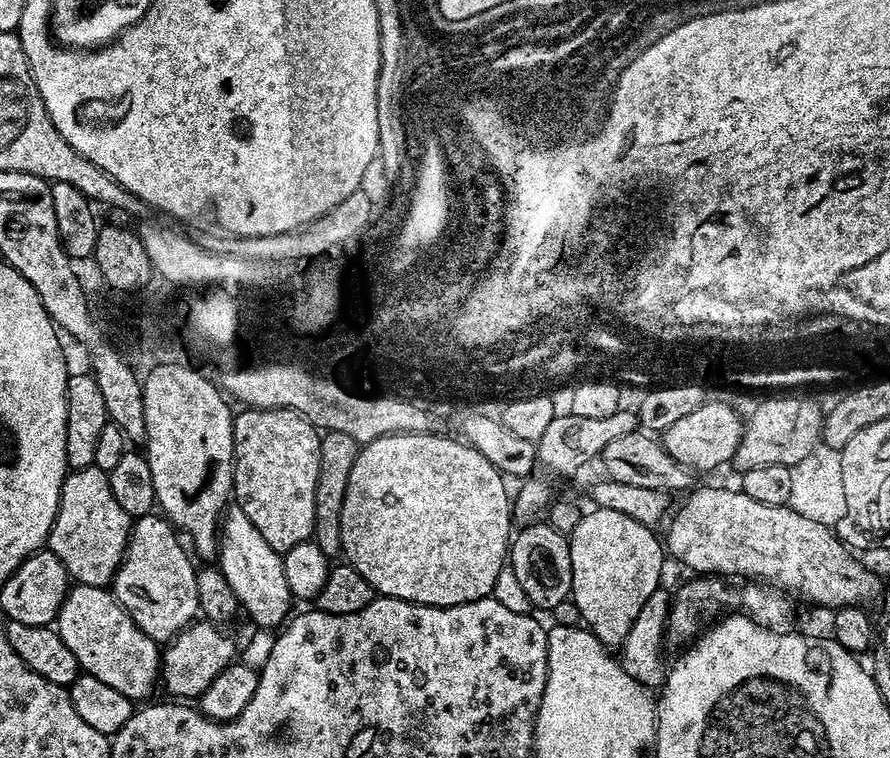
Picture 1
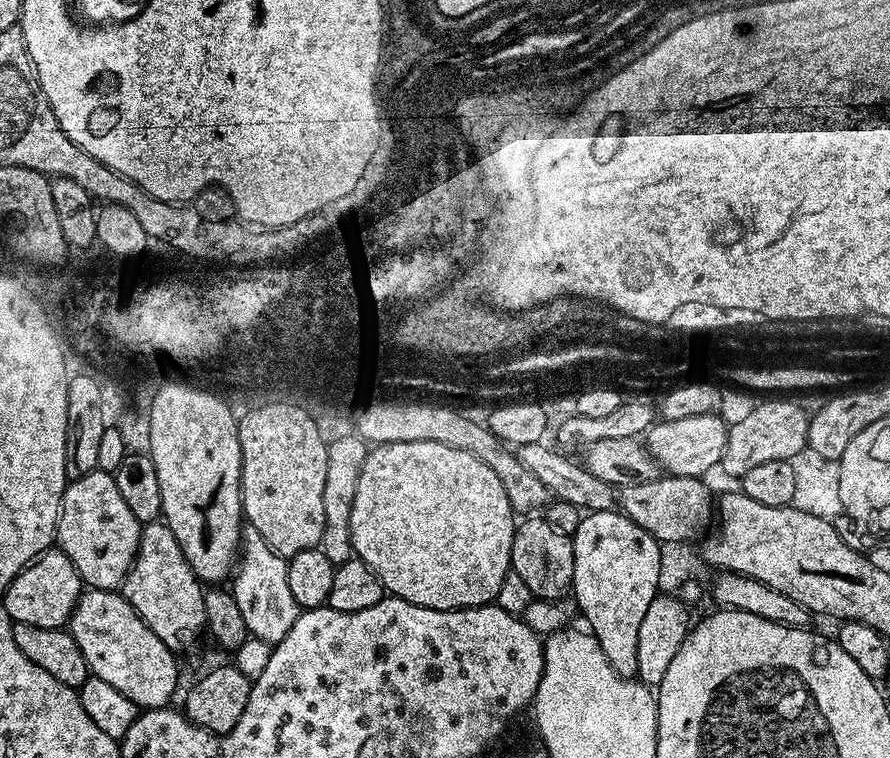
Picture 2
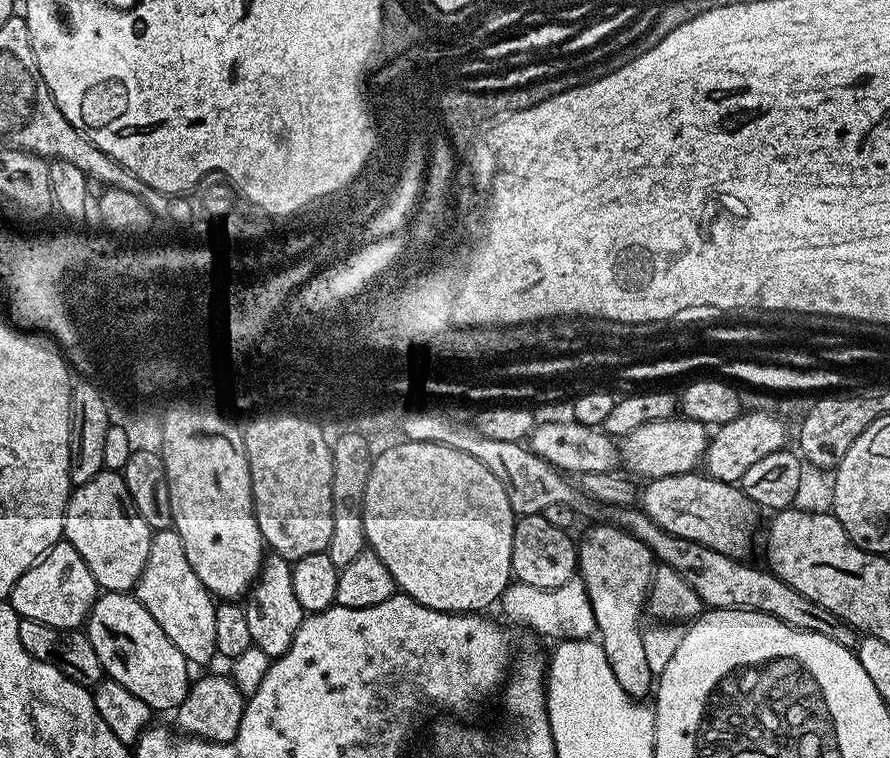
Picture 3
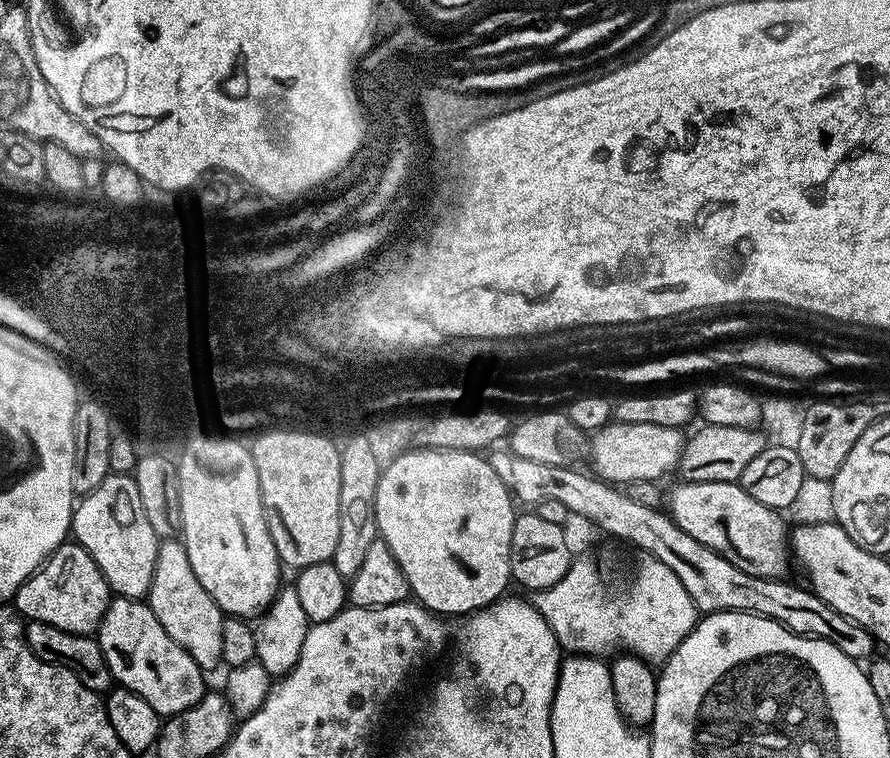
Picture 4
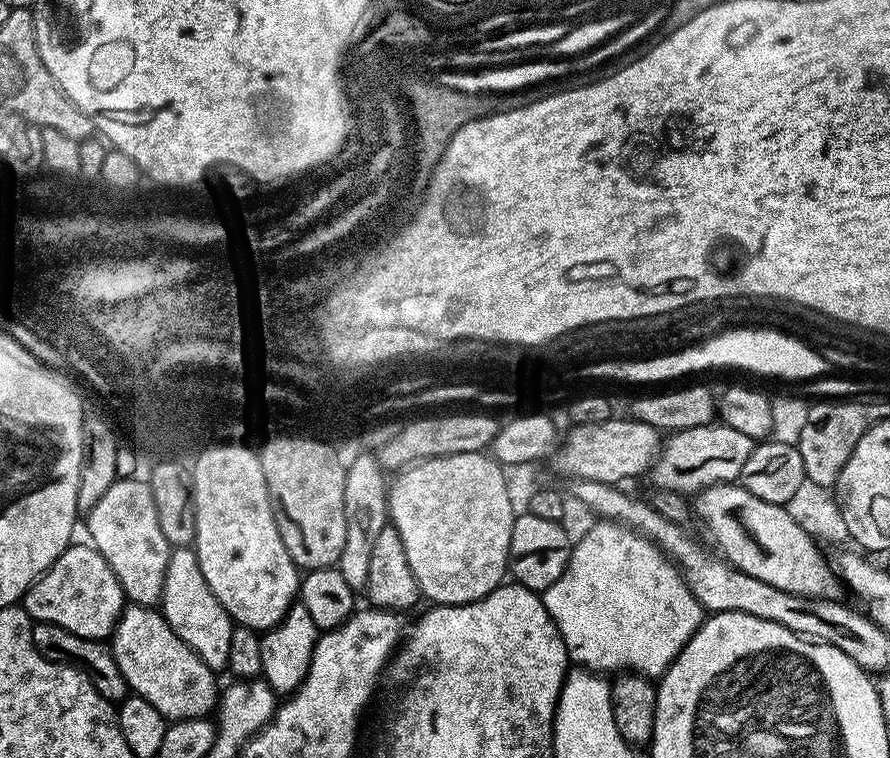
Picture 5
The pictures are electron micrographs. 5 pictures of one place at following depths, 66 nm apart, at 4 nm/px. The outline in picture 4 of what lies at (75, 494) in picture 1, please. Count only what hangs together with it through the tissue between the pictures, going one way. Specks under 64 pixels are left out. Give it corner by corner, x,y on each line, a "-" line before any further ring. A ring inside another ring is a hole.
110,474
104,479
102,486
83,497
72,513
71,535
75,543
82,545
90,558
94,558
108,587
117,597
141,601
147,597
162,540
146,518
142,497
131,475

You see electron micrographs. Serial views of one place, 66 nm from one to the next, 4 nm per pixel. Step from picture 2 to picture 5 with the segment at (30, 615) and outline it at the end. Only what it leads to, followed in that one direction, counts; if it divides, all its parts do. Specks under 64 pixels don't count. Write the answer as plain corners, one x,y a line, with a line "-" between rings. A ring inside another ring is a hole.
91,538
73,539
61,556
39,576
30,590
26,590
23,601
36,620
62,622
86,638
111,640
130,605
128,587
120,571
108,554

